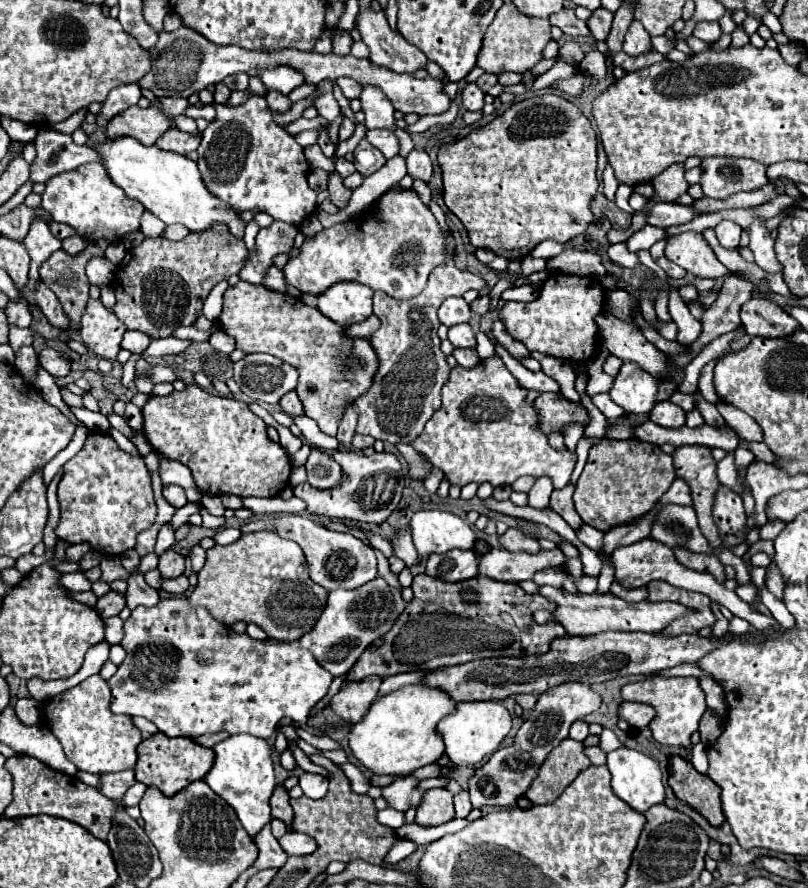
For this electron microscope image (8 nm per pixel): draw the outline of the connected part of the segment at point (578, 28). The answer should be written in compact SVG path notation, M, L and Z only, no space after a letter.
M560 9L558 13L550 15L550 23L560 27L566 35L570 37L588 37L588 39L594 39L586 21L580 21L576 15L574 15L574 9Z

